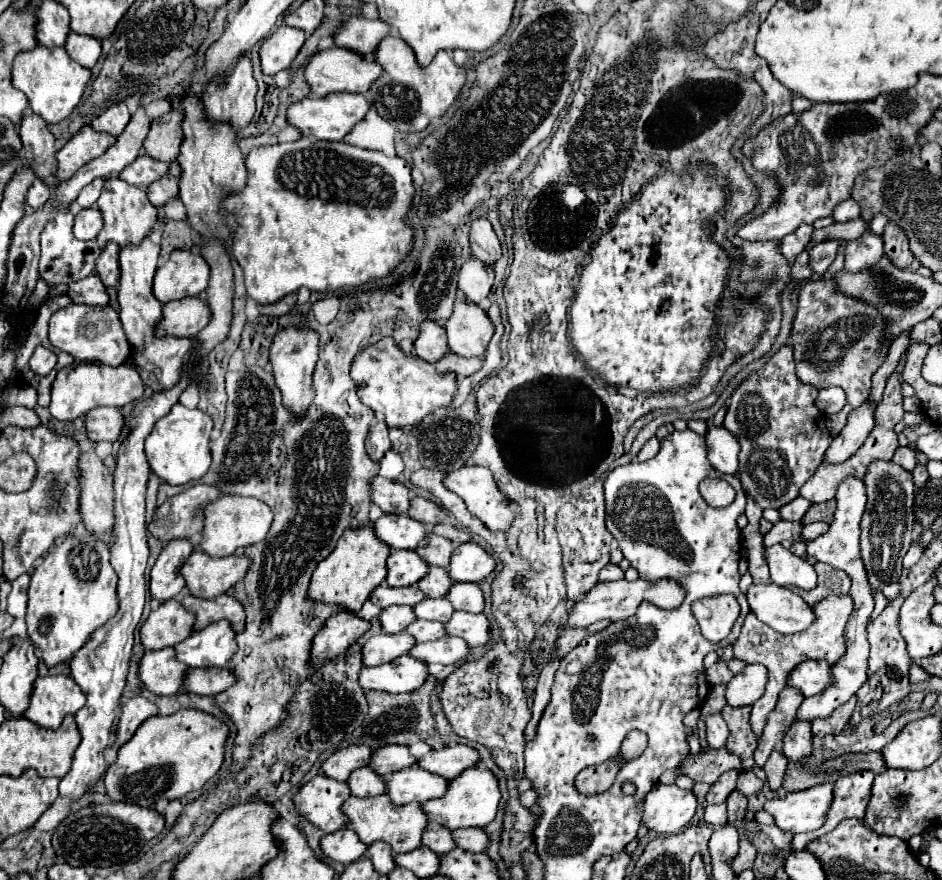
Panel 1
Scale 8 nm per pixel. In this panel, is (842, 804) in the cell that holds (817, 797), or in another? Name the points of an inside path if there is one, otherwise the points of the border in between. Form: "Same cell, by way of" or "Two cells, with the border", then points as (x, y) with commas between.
Two cells, with the border (793, 835), (811, 832), (822, 826), (833, 800), (834, 785)

